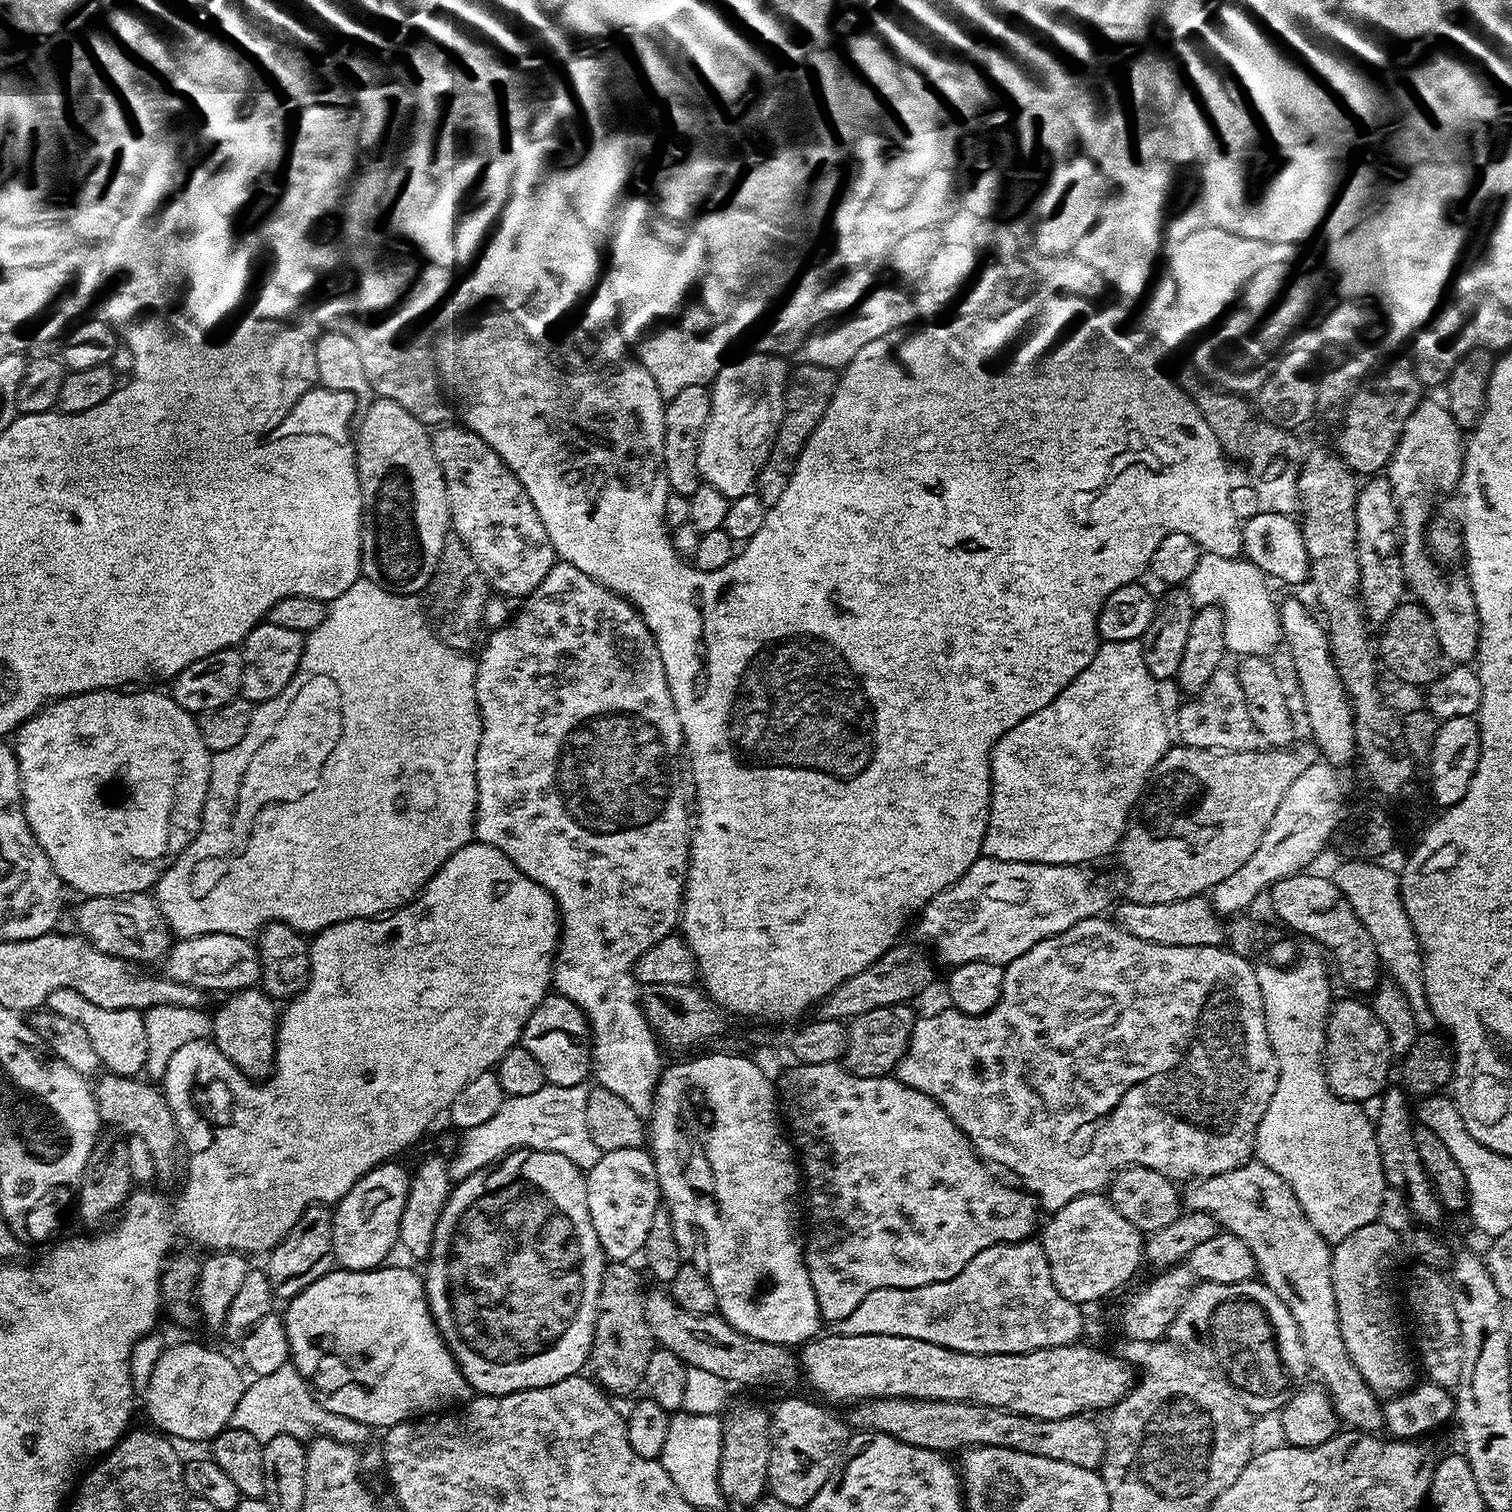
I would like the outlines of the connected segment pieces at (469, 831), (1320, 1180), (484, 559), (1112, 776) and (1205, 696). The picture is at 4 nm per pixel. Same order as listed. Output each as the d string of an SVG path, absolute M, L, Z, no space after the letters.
M363 578L356 580L337 600L328 604L328 617L312 632L307 633L304 641L304 653L300 668L294 674L294 678L274 698L266 702L255 705L250 718L250 730L246 730L246 738L238 742L225 752L215 753L212 757L212 769L210 770L210 782L208 783L208 793L204 803L204 813L200 819L200 830L194 839L184 847L184 851L172 861L154 885L154 899L159 904L164 920L169 929L177 937L201 936L202 934L234 934L235 936L255 937L265 924L289 924L296 932L305 934L315 934L321 932L323 928L334 926L343 920L363 920L365 918L379 918L387 913L395 912L396 909L404 907L405 904L412 903L420 895L422 889L428 885L430 878L447 862L451 856L462 846L473 843L474 829L476 826L476 755L478 754L478 742L480 741L480 711L476 705L476 660L471 655L454 650L446 646L436 637L436 633L428 624L428 617L422 607L422 600L419 595L403 596L394 594L382 586L378 586L372 580Z
M1303 956L1291 966L1264 962L1256 968L1258 986L1262 990L1266 1034L1278 1058L1280 1073L1274 1098L1270 1098L1270 1106L1266 1106L1266 1114L1262 1114L1262 1122L1256 1131L1254 1156L1285 1180L1317 1232L1335 1246L1354 1230L1381 1219L1386 1181L1378 1158L1376 1129L1370 1116L1360 1109L1363 1107L1359 1103L1341 1100L1328 1085L1326 1025L1334 995L1323 962L1316 956Z
M449 422L437 427L431 438L434 458L438 458L442 478L446 478L455 539L470 550L493 593L504 598L533 595L558 557L530 494L502 457L469 428Z
M1109 640L1101 643L1096 649L1094 658L1070 686L1066 686L1042 710L1030 714L1014 730L1010 730L994 746L992 751L992 801L988 811L988 825L984 835L983 855L993 860L1006 862L1022 862L1023 864L1079 864L1087 865L1096 862L1099 856L1104 856L1108 851L1115 849L1120 843L1122 834L1128 825L1128 815L1140 793L1151 781L1154 766L1166 755L1170 747L1170 724L1164 721L1164 708L1160 705L1160 696L1156 693L1158 681L1146 670L1144 646L1140 640Z
M1221 666L1202 686L1202 690L1189 695L1174 720L1174 732L1180 735L1179 743L1185 748L1219 748L1221 752L1254 752L1258 748L1258 733L1246 710L1246 698L1235 671Z

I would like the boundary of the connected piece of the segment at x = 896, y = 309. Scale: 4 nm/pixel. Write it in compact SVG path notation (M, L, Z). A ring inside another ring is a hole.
M876 288L862 297L857 303L851 303L840 315L831 322L824 321L812 328L811 334L804 343L805 361L820 365L823 368L842 370L857 354L862 346L875 338L891 335L898 328L908 325L917 317L911 295L898 288Z

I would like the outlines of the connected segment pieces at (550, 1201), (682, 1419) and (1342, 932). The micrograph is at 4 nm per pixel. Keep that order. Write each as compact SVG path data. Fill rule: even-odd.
M513 1150L491 1170L475 1172L459 1181L448 1195L442 1218L438 1220L438 1230L434 1234L432 1252L428 1255L426 1267L428 1269L423 1269L422 1272L424 1289L436 1329L444 1339L444 1345L451 1350L452 1357L460 1365L473 1393L482 1396L505 1396L527 1388L550 1386L554 1382L562 1382L562 1378L577 1375L583 1369L580 1367L589 1363L592 1335L596 1325L596 1303L606 1267L606 1257L598 1242L598 1234L594 1234L594 1222L590 1222L590 1206L586 1206L585 1173L577 1164L570 1162L570 1158L553 1152Z
M681 1410L671 1417L666 1446L662 1446L661 1466L670 1474L674 1486L678 1486L682 1498L701 1510L725 1503L724 1495L720 1492L723 1433L724 1426L719 1415L692 1414Z
M1305 870L1297 876L1282 878L1277 884L1272 885L1272 908L1276 916L1288 928L1317 940L1324 948L1332 951L1336 959L1336 972L1340 980L1349 988L1349 993L1364 994L1360 992L1375 993L1381 983L1382 965L1380 951L1376 948L1370 930L1354 914L1350 902L1345 898L1344 892L1338 890L1335 879L1324 876L1311 876L1311 871Z

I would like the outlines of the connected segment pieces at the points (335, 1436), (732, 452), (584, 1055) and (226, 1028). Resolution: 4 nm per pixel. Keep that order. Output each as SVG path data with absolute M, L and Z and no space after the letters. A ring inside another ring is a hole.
M290 1362L284 1364L282 1370L274 1374L255 1377L245 1387L242 1402L238 1402L238 1410L234 1410L232 1415L231 1427L246 1430L246 1434L254 1434L254 1438L262 1442L278 1434L290 1434L303 1441L327 1436L329 1440L361 1446L360 1444L367 1442L370 1435L367 1424L358 1422L354 1418L327 1412L316 1400L316 1394L303 1374Z
M747 354L733 364L725 363L710 384L710 418L698 446L698 470L705 484L722 490L733 501L753 491L756 476L772 453L772 443L784 413L784 390L788 387L789 365L785 357Z
M549 994L543 1002L530 1014L524 1032L520 1035L519 1047L530 1050L530 1055L542 1066L545 1081L551 1086L578 1086L589 1079L592 1067L592 1031L588 1028L588 1020L584 1011L570 998Z
M259 987L244 988L223 997L224 1005L211 1013L211 1039L221 1054L249 1080L268 1079L276 1060L276 1025L278 1004Z

